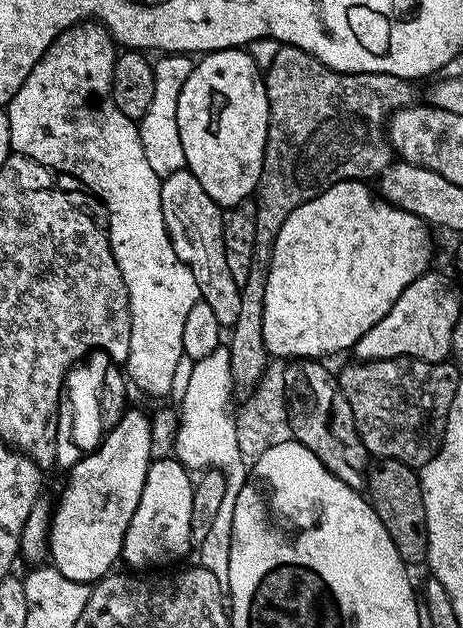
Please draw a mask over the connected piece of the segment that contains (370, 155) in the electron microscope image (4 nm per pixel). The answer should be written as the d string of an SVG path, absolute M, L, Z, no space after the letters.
M282 46L279 54L275 54L275 62L271 62L269 68L264 69L265 89L267 90L267 102L269 103L269 125L267 126L267 142L265 143L265 153L263 154L263 170L261 177L257 183L255 199L257 201L257 246L258 253L272 253L273 243L279 234L279 230L283 226L283 222L287 222L287 218L291 218L291 210L295 210L299 206L303 206L303 202L307 202L311 198L315 198L319 194L323 194L323 190L327 190L331 186L335 186L335 182L343 182L344 180L363 180L366 182L380 177L381 173L394 163L395 153L393 147L389 144L387 135L387 121L393 113L399 111L400 108L412 105L414 85L410 81L392 76L391 74L375 74L374 72L336 72L331 70L323 62L319 62L311 54L307 54L298 48Z

